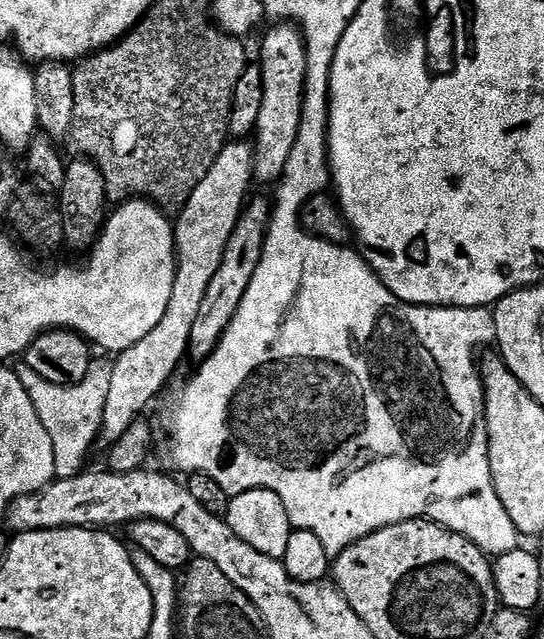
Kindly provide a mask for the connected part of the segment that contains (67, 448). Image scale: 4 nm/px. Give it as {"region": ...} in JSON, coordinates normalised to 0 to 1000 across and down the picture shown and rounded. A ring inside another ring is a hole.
{"region":[[[167,560],[162,590],[154,590],[147,603],[131,606],[96,603],[81,596],[81,590],[59,584],[59,577],[46,571],[31,576],[44,609],[59,621],[59,634],[66,634],[66,646],[74,646],[74,659],[81,659],[81,671],[88,671],[88,684],[96,684],[108,726],[143,725],[145,715],[160,714],[171,689],[169,671],[188,665],[199,603],[206,596],[206,568],[200,560],[195,562]]]}

